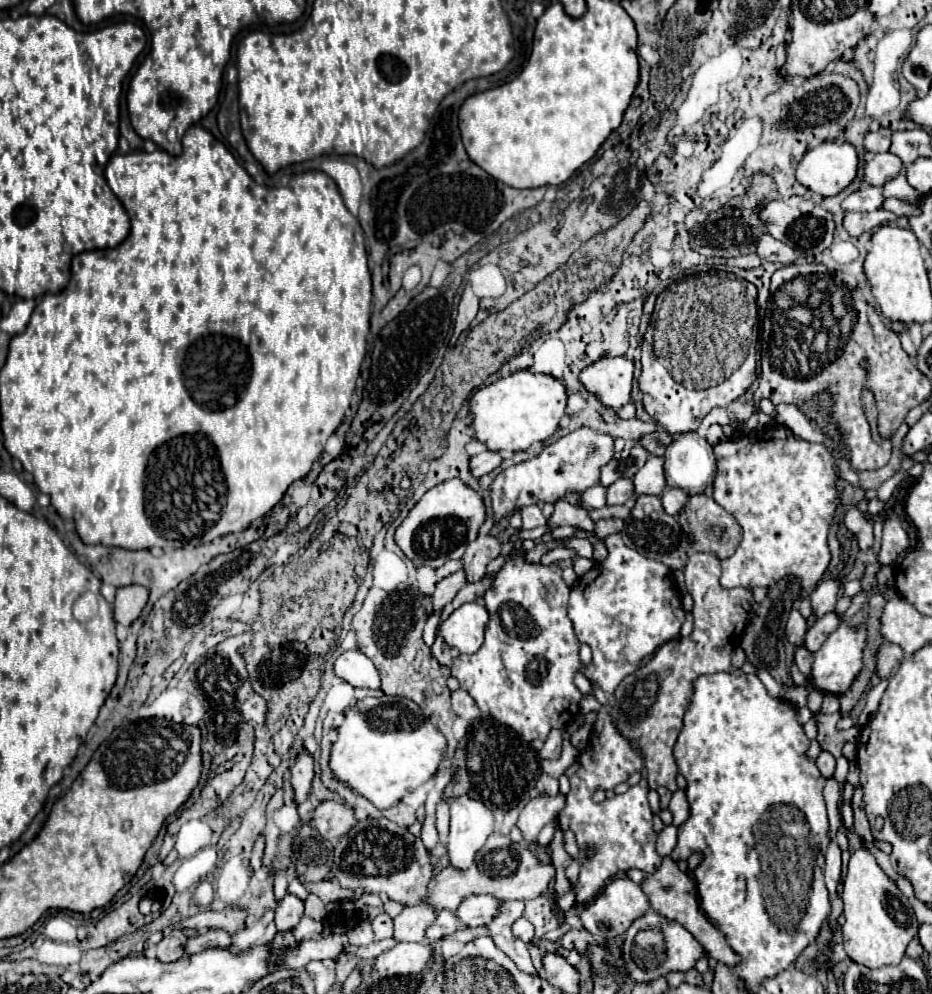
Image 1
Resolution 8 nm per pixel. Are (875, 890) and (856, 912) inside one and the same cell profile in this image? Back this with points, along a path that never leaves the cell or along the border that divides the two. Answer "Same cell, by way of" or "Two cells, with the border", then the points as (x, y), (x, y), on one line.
Same cell, by way of (867, 899)

